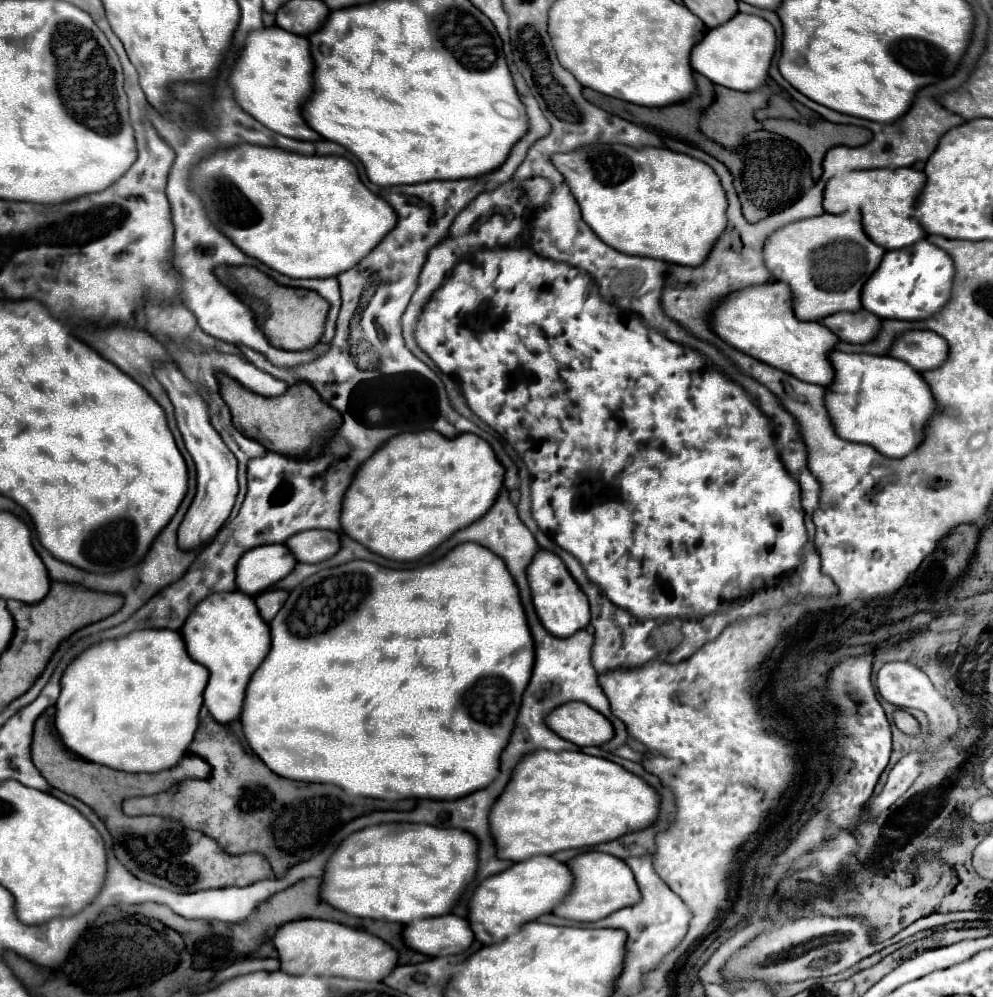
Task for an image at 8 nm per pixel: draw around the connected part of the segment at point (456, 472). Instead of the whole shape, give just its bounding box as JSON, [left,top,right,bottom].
[340,430,504,562]

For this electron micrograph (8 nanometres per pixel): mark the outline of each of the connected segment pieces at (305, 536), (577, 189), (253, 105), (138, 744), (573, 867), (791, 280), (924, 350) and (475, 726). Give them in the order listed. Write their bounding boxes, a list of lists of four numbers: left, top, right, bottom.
[[284,530,340,564],[552,144,728,266],[228,28,320,142],[54,630,208,772],[552,852,640,922],[762,212,886,320],[888,330,948,372],[240,542,532,800]]

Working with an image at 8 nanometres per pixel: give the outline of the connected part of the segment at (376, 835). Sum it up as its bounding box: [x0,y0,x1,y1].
[320,822,478,924]

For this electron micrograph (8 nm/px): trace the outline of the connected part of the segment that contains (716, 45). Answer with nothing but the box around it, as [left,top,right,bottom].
[690,12,776,92]

